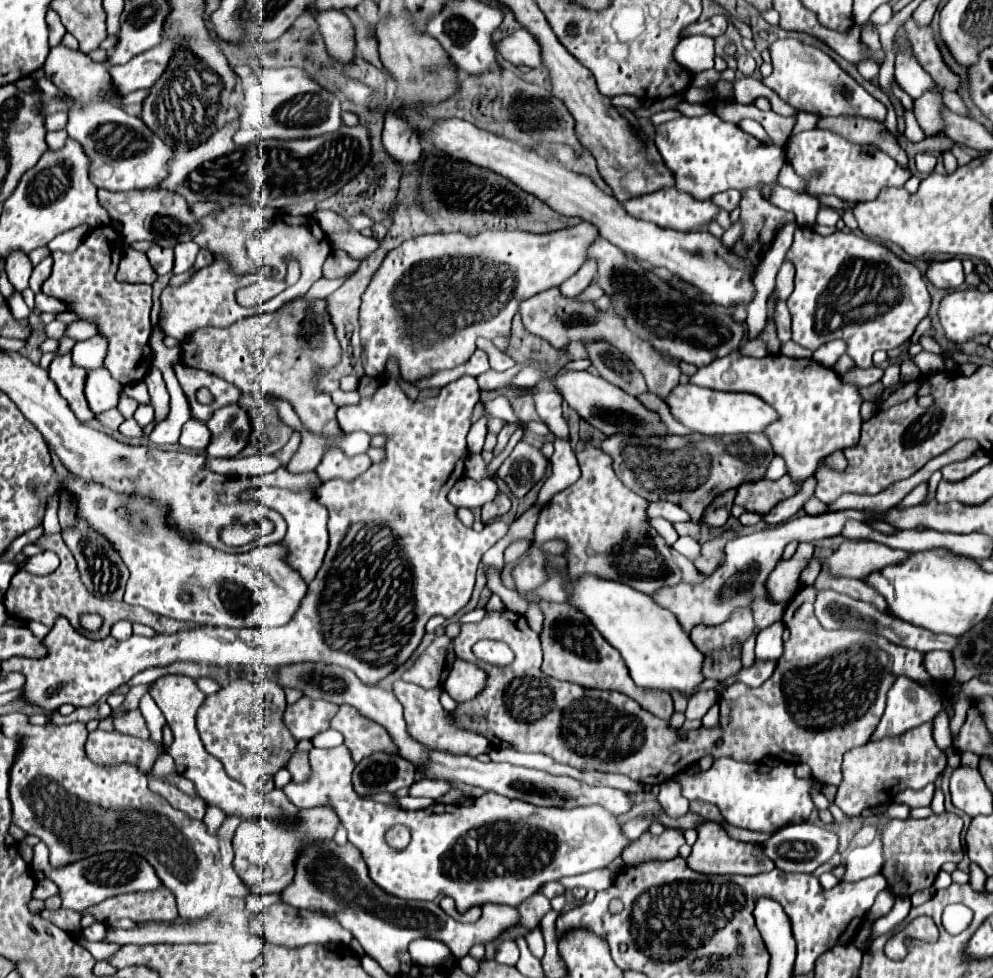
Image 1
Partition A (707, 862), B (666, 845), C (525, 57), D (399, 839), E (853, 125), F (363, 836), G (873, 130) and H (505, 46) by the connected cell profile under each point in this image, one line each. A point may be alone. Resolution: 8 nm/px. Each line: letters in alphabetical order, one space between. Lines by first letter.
A
B
C H
D
E G
F

